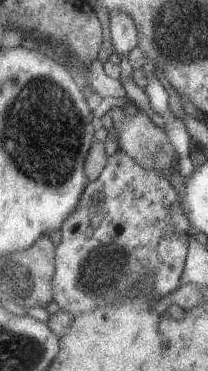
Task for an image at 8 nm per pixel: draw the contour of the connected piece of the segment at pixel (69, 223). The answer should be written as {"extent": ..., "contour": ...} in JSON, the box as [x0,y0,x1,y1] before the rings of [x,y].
{"extent":[50,152,189,315],"contour":[[[114,152],[100,175],[86,183],[76,207],[62,220],[60,241],[55,246],[54,271],[50,278],[51,299],[70,315],[88,311],[94,305],[112,303],[122,289],[136,283],[150,283],[158,297],[164,297],[180,281],[188,247],[189,223],[179,195],[164,176],[142,169],[124,152]]]}

